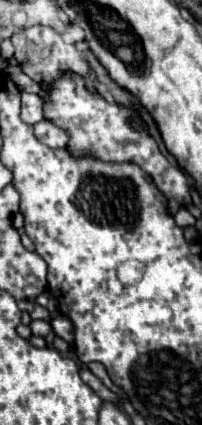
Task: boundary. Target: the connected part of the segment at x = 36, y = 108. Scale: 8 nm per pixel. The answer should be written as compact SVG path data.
M22 92L22 120L26 124L36 124L44 118L44 112L42 112L42 100L38 94L28 94L28 92Z

